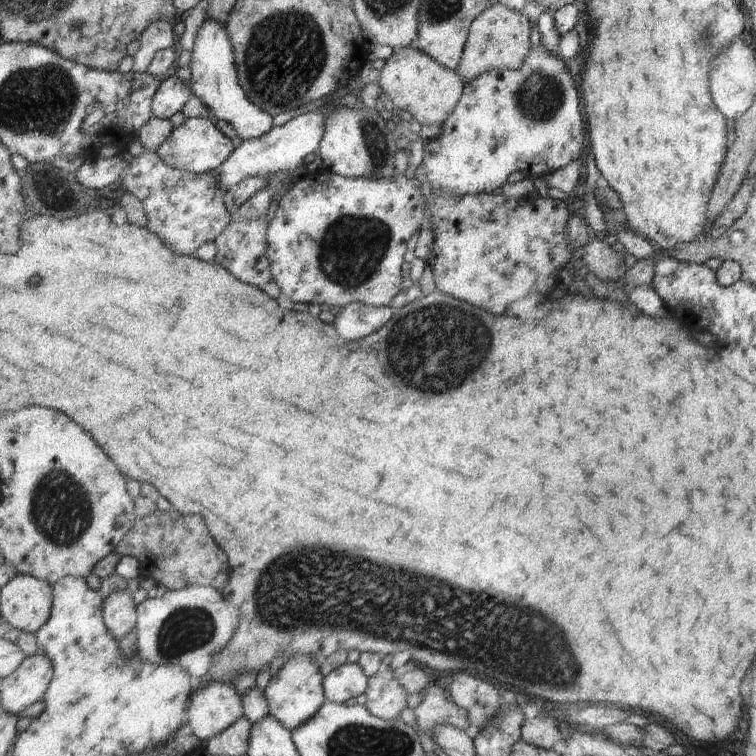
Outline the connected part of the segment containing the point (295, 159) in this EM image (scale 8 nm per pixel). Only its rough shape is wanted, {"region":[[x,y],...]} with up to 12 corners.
{"region":[[332,105],[237,145],[215,170],[233,191],[247,177],[291,173],[318,153]]}

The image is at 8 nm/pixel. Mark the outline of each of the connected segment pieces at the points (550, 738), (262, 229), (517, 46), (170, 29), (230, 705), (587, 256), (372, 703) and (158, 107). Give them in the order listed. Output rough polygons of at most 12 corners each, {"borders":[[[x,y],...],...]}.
{"borders":[[[542,715],[522,726],[522,739],[544,749],[561,742],[557,720]],[[265,219],[232,220],[216,238],[216,263],[272,299]],[[495,3],[471,25],[456,71],[465,84],[518,71],[531,13]],[[154,22],[140,38],[133,71],[149,70],[161,49],[177,46],[174,24]],[[233,683],[193,691],[187,731],[204,742],[244,715]],[[594,237],[580,263],[600,280],[617,281],[629,267],[608,239]],[[389,666],[368,682],[366,707],[397,720],[408,692]],[[171,75],[154,98],[157,118],[168,119],[191,100],[181,78]]]}

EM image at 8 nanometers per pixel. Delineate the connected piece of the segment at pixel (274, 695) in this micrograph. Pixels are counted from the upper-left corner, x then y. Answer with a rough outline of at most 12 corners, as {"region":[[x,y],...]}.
{"region":[[289,655],[264,689],[289,730],[327,702],[319,660]]}

